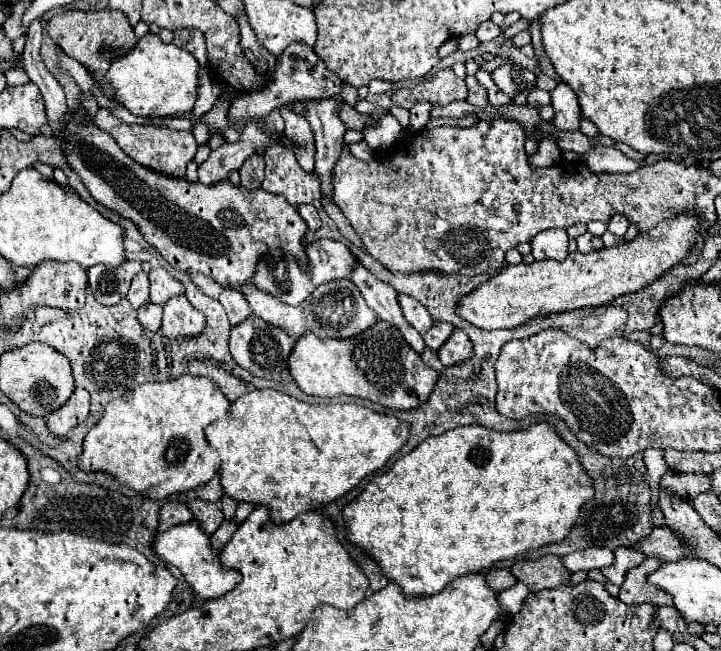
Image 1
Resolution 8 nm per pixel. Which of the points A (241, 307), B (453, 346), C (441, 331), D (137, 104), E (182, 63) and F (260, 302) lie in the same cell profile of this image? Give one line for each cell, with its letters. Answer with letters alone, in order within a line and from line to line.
A
B
C
D E
F

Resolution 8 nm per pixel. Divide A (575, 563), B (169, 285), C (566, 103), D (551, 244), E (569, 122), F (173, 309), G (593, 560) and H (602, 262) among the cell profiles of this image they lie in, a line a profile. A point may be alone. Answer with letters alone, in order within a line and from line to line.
A G
B
C E
D
F
H

